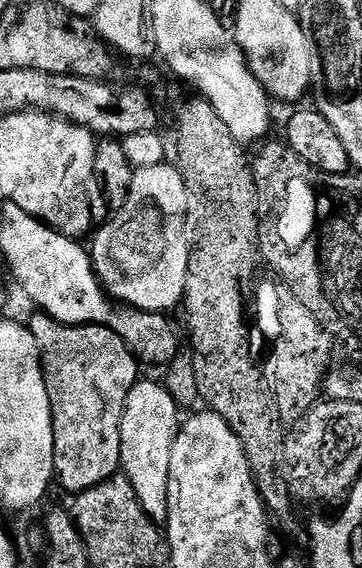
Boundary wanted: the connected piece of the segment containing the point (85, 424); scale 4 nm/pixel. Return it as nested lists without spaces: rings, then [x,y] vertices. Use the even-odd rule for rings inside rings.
[[[36,312],[36,317],[29,321],[29,328],[32,335],[39,344],[39,358],[43,361],[43,374],[47,380],[47,390],[51,396],[51,408],[55,415],[55,471],[58,484],[63,484],[71,492],[71,495],[78,495],[105,483],[110,477],[116,476],[122,466],[122,417],[125,415],[127,400],[130,399],[131,388],[140,380],[140,362],[137,360],[131,349],[118,337],[112,329],[105,325],[62,325],[59,321],[54,321],[46,313]]]

